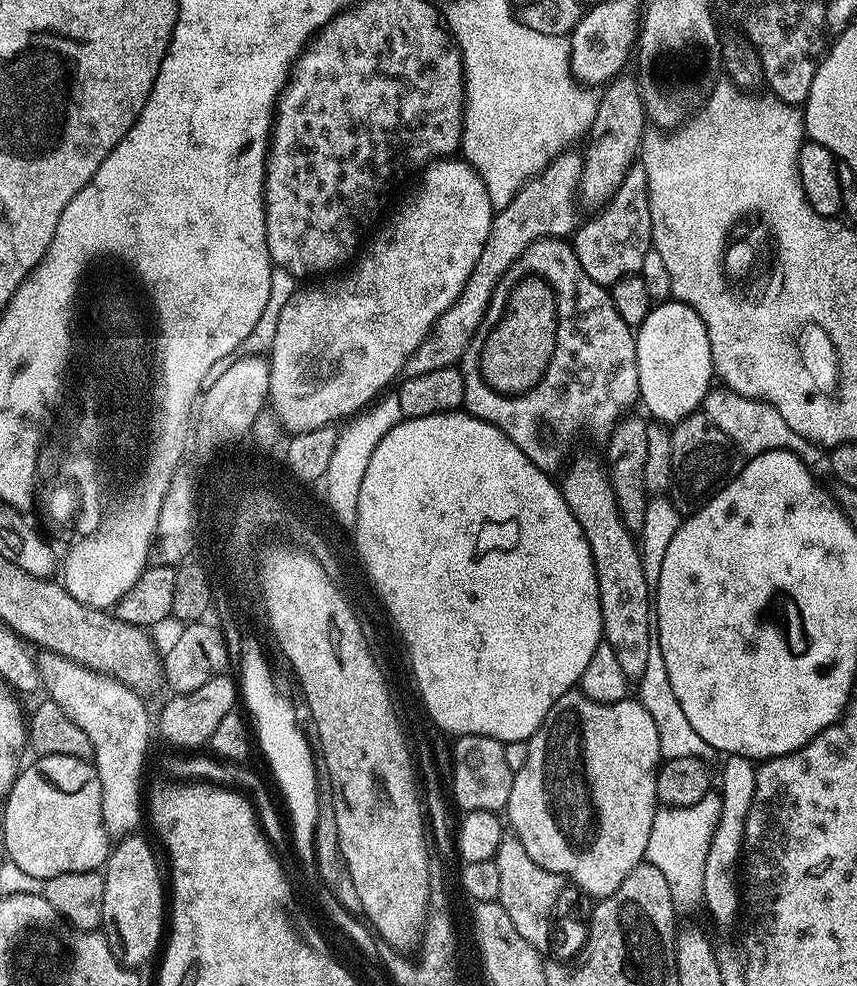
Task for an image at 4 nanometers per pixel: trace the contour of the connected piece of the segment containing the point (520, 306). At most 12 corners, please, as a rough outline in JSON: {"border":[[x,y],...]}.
{"border":[[520,283],[482,342],[504,395],[540,380],[557,341],[555,293]]}

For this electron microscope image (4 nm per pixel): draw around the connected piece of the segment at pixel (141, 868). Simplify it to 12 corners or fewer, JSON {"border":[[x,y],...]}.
{"border":[[140,834],[111,845],[102,931],[139,969],[166,936],[166,880]]}

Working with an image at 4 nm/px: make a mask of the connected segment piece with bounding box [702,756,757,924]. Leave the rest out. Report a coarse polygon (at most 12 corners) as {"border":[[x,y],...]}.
{"border":[[728,756],[702,904],[720,924],[742,908],[738,868],[757,765]]}

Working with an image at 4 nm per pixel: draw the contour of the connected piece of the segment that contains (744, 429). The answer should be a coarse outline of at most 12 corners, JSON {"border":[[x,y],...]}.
{"border":[[708,389],[702,411],[745,457],[786,450],[813,476],[831,473],[802,438],[764,400]]}

